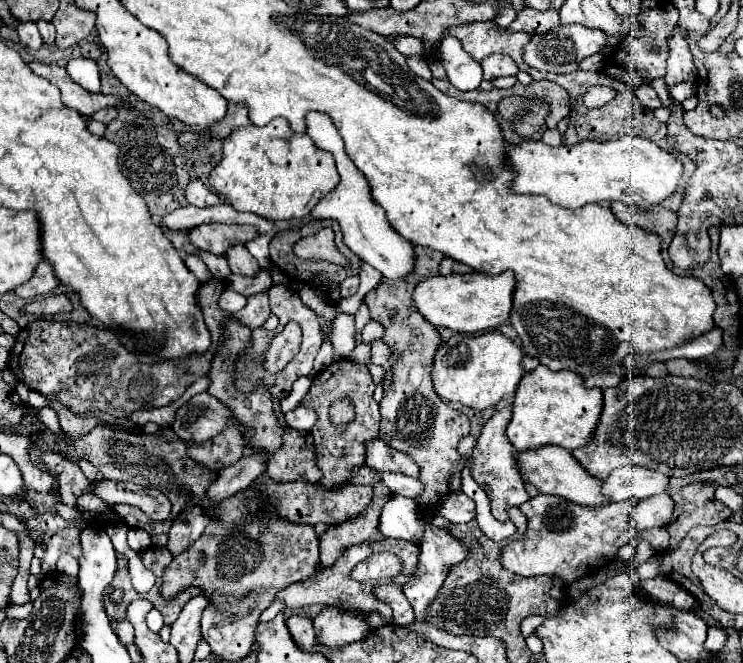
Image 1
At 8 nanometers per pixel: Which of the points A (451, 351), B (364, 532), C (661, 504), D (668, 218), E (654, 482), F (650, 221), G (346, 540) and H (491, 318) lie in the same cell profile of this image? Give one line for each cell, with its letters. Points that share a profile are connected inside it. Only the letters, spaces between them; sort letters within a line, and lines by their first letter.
A
B G
C
D F
E
H

